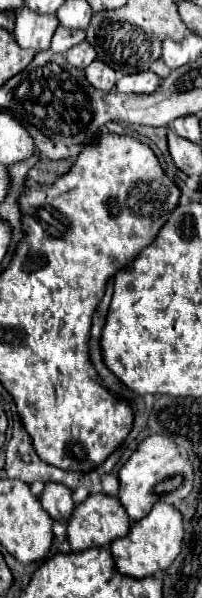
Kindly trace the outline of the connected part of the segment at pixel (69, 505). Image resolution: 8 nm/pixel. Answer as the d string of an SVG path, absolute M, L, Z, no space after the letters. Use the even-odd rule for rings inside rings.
M47 483L43 495L39 497L43 509L61 523L67 523L75 511L75 503L71 497L71 489L63 487L61 483Z

